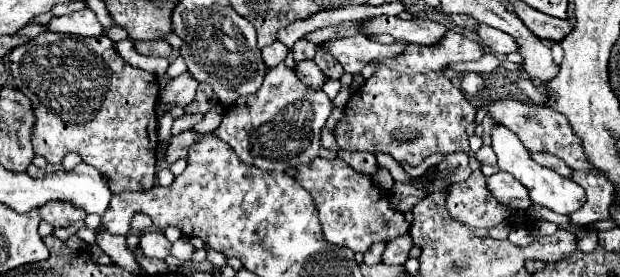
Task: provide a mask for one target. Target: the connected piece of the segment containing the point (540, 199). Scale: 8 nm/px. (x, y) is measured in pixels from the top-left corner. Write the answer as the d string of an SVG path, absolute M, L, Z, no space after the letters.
M494 123L494 127L492 127L492 149L494 149L496 157L498 157L498 169L510 173L512 177L516 177L516 179L530 191L530 201L532 201L532 205L540 205L540 207L552 209L554 213L564 213L564 215L568 215L568 213L580 209L582 203L586 201L584 189L582 189L578 183L574 183L572 179L564 179L564 177L558 175L556 171L538 165L538 163L532 159L530 151L522 145L522 141L518 141L516 133L510 133L506 127L502 127L502 125L498 125L498 123Z

